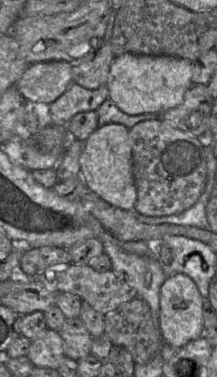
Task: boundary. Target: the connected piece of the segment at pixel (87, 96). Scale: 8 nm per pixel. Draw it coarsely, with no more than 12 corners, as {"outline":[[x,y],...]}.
{"outline":[[72,81],[46,111],[66,126],[109,98],[107,85],[87,89]]}

